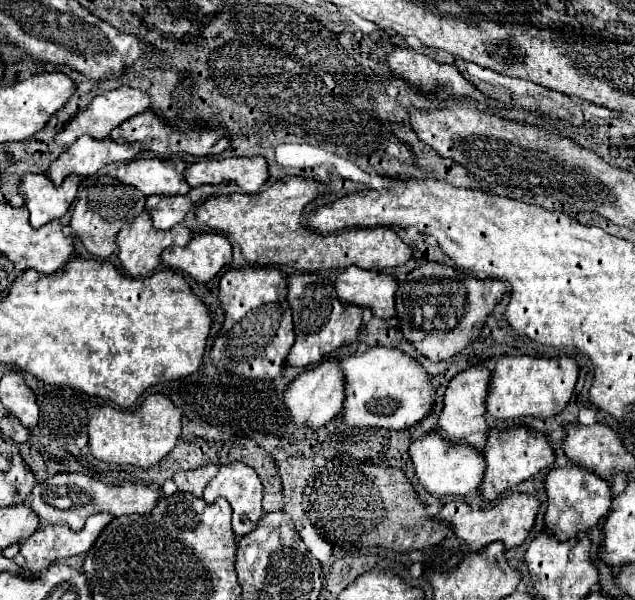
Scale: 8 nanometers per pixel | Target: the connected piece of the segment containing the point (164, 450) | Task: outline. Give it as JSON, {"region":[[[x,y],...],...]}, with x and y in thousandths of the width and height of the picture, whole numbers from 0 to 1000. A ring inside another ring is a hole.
{"region":[[[236,657],[220,673],[217,683],[183,683],[170,673],[161,673],[148,683],[139,703],[139,740],[148,763],[170,773],[205,773],[220,780],[246,777],[277,740],[283,723],[287,683],[274,677],[258,657]]]}

